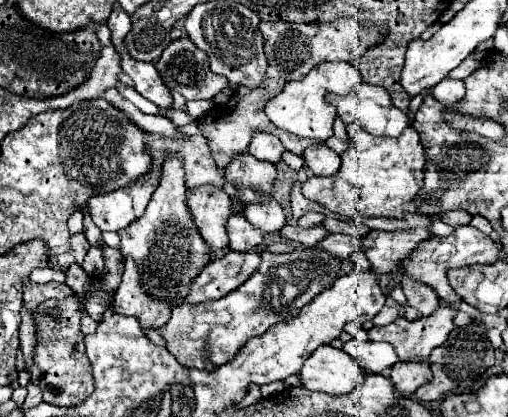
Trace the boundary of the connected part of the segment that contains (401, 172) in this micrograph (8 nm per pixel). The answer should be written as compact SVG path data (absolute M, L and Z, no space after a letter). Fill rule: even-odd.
M348 126L350 146L342 154L342 166L336 176L312 176L302 184L302 194L344 218L402 218L402 204L410 202L424 184L426 154L418 134L408 126L396 138L366 134L360 126Z

